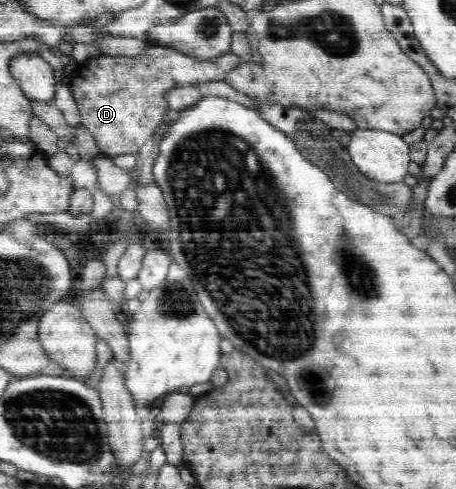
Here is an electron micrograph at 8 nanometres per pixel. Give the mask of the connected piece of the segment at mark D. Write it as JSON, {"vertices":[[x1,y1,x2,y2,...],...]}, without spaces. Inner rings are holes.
{"vertices":[[145,45,140,56,103,54,77,66,69,75,73,97,77,104,83,127,91,132,99,153,111,158,131,153,137,155,141,147,147,143,157,127,163,123,165,115,171,113,164,100,164,93,182,85,206,85,209,81,222,80,231,69,235,69,243,61,232,52,213,59,195,59,187,57,169,46]]}

